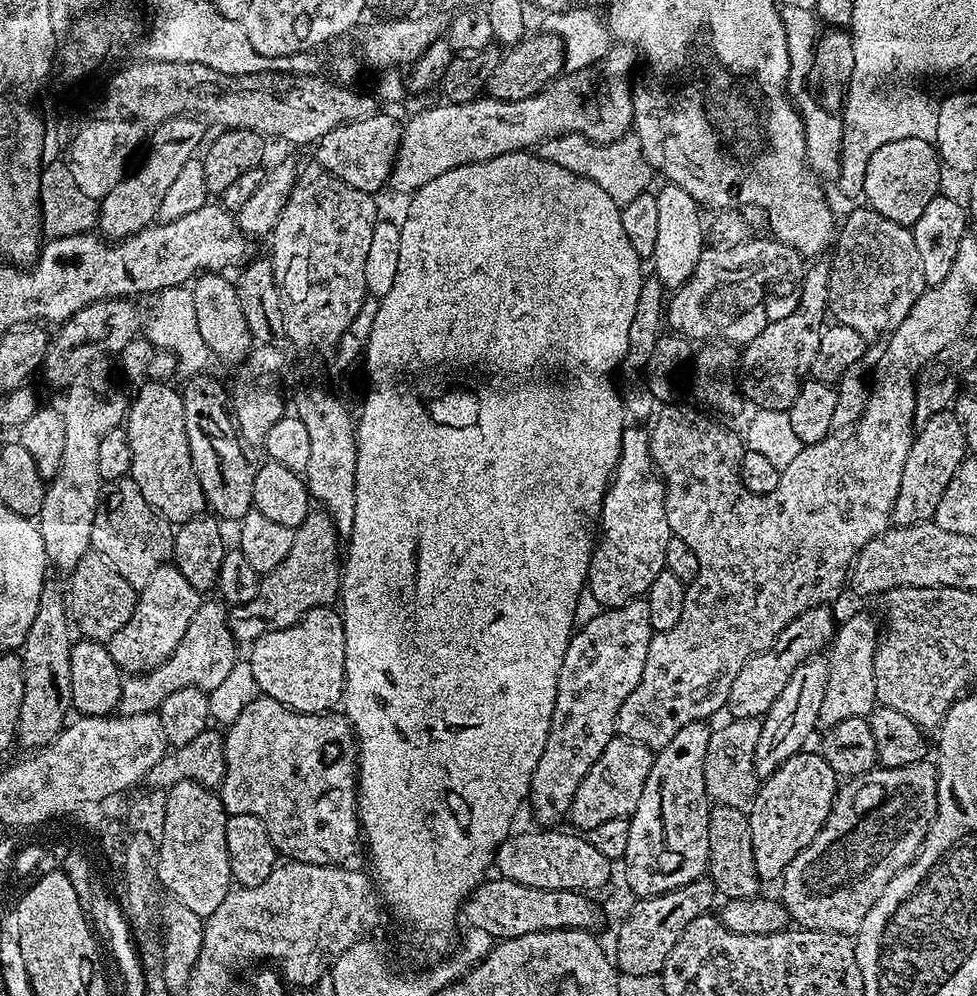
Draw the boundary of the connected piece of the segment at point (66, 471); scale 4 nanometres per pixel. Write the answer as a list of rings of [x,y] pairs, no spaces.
[[[81,379],[66,389],[68,396],[62,403],[66,422],[66,442],[62,446],[62,458],[55,469],[56,477],[44,489],[44,501],[38,517],[38,527],[46,542],[46,554],[51,567],[71,574],[78,562],[92,548],[94,514],[100,501],[102,481],[98,474],[98,449],[102,438],[110,430],[125,423],[130,407],[129,397],[116,388],[107,388],[102,381],[91,384]]]

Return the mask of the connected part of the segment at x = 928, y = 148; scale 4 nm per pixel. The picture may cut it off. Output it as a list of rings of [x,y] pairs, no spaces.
[[[898,138],[898,142],[886,142],[868,159],[864,175],[862,193],[867,207],[870,207],[890,219],[891,222],[911,226],[918,222],[922,210],[941,191],[940,172],[942,165],[940,155],[936,152],[933,141],[922,138]]]

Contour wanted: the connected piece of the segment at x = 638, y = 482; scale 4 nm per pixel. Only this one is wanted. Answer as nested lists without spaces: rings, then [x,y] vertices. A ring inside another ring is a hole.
[[[628,426],[622,434],[620,461],[604,494],[598,521],[599,539],[595,541],[588,567],[587,591],[598,598],[604,610],[620,608],[648,593],[650,582],[665,571],[666,542],[673,535],[666,522],[664,484],[650,454],[648,432],[640,428],[643,427]]]

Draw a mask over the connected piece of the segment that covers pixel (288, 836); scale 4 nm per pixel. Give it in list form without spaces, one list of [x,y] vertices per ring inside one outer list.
[[[262,694],[227,729],[224,753],[226,774],[218,795],[229,816],[254,814],[271,832],[277,853],[285,852],[285,857],[297,864],[349,863],[356,847],[361,847],[362,829],[358,811],[358,741],[347,716],[296,712]]]

